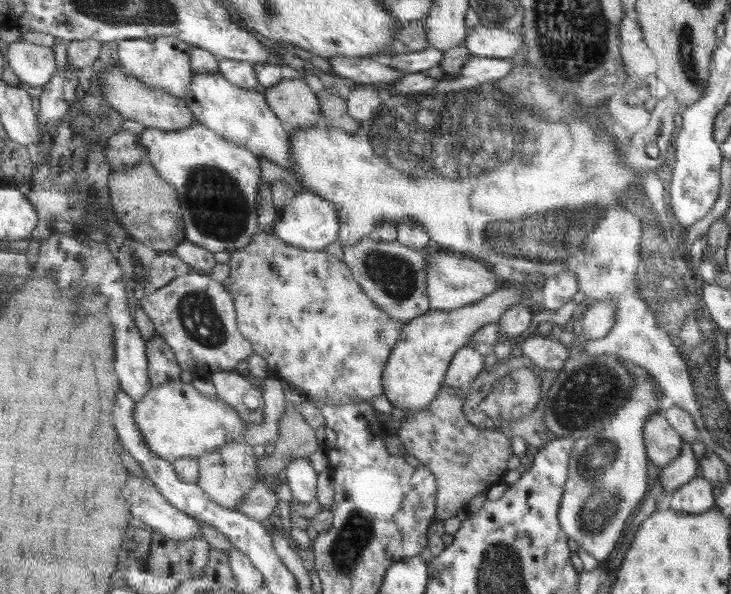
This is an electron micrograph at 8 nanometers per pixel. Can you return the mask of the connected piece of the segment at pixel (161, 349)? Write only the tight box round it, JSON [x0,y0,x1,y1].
[147,333,183,388]

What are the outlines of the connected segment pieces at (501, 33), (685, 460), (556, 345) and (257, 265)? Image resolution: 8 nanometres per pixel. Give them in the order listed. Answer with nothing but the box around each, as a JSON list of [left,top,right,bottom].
[[464,24,525,59],[659,444,699,493],[514,333,570,370],[222,233,406,405]]

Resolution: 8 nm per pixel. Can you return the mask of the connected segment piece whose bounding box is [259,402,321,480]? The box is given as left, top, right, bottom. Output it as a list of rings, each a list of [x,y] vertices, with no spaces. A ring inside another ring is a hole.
[[[292,402],[286,404],[286,410],[279,421],[279,436],[275,443],[275,450],[271,455],[260,458],[259,479],[262,480],[269,474],[280,473],[285,470],[288,463],[294,459],[308,458],[321,446],[318,444],[314,428],[310,427]]]

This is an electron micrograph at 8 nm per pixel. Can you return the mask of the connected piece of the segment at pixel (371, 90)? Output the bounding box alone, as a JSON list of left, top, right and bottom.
[346,86,384,122]

